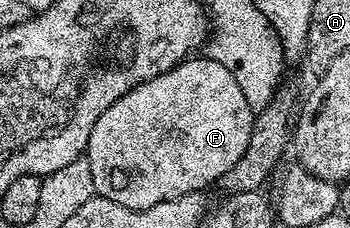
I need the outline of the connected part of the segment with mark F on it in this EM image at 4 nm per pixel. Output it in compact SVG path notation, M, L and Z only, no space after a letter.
M205 56L187 57L186 61L181 62L176 68L172 68L152 80L144 80L144 84L132 88L132 92L120 96L120 100L116 100L116 104L112 104L112 108L108 108L108 112L104 112L104 116L100 116L100 120L96 120L96 124L92 124L92 136L88 136L84 156L88 160L88 164L92 164L92 184L95 195L108 200L116 200L116 204L124 204L124 208L147 210L156 204L174 202L180 196L205 191L207 189L205 186L210 186L213 182L215 185L224 176L224 172L228 172L228 168L232 168L232 164L236 164L236 160L240 160L240 156L244 156L244 148L248 148L248 140L252 140L255 113L248 104L244 92L240 92L240 84L236 84L236 76L232 76L232 72L228 72L228 68L224 68L224 64Z

